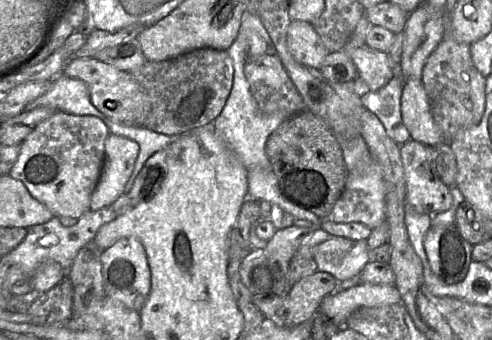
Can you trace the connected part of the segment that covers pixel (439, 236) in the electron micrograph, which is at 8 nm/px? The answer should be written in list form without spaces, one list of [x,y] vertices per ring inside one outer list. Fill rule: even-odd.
[[[455,224],[431,226],[424,238],[424,248],[435,275],[447,284],[464,280],[472,262],[473,246],[460,235]]]

